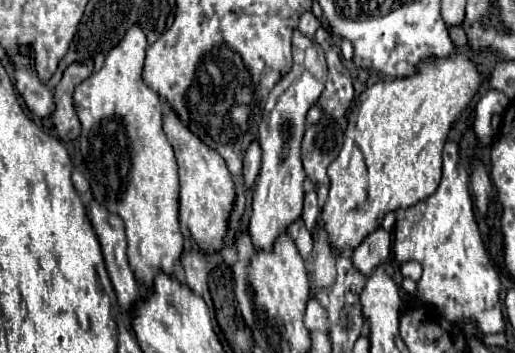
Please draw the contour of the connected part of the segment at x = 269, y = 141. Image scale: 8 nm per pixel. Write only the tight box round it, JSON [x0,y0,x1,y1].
[249,31,327,251]

